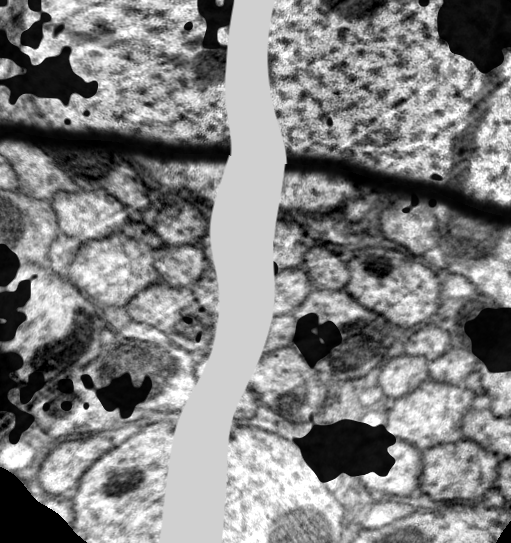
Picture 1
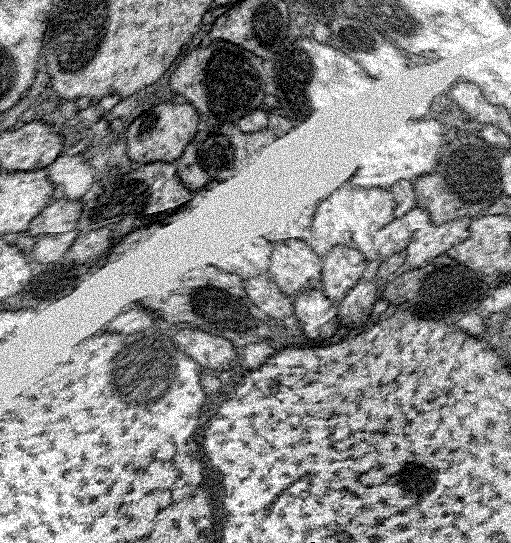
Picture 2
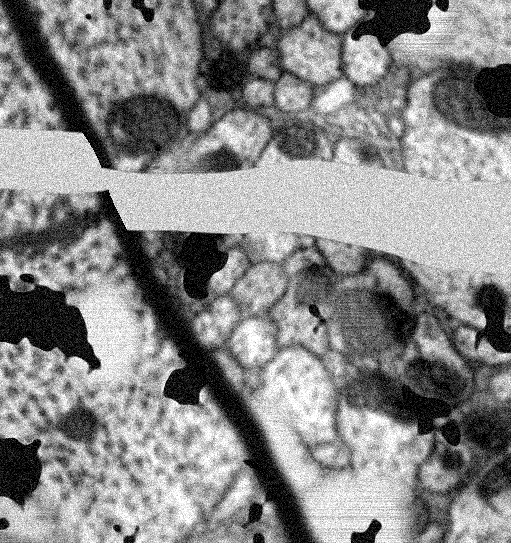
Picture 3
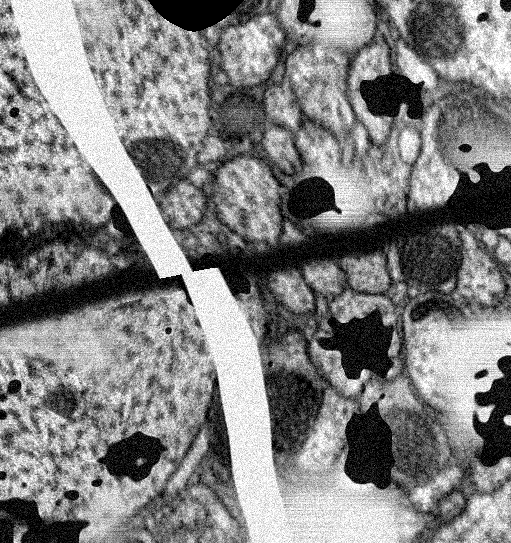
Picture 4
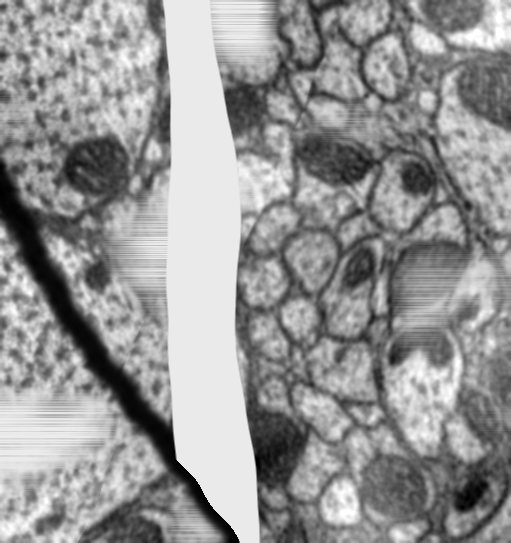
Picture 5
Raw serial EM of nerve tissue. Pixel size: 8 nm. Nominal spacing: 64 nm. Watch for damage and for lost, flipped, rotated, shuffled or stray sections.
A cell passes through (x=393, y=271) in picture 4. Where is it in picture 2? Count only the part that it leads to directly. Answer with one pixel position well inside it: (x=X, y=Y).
(x=258, y=120)

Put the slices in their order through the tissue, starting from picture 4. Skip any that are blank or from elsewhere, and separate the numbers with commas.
4, 5, 1, 2, 3

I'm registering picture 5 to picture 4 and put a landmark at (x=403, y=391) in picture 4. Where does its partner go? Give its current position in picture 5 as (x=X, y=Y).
(x=386, y=435)

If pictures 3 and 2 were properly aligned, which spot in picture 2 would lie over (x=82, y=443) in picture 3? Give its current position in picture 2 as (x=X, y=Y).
(x=437, y=475)

